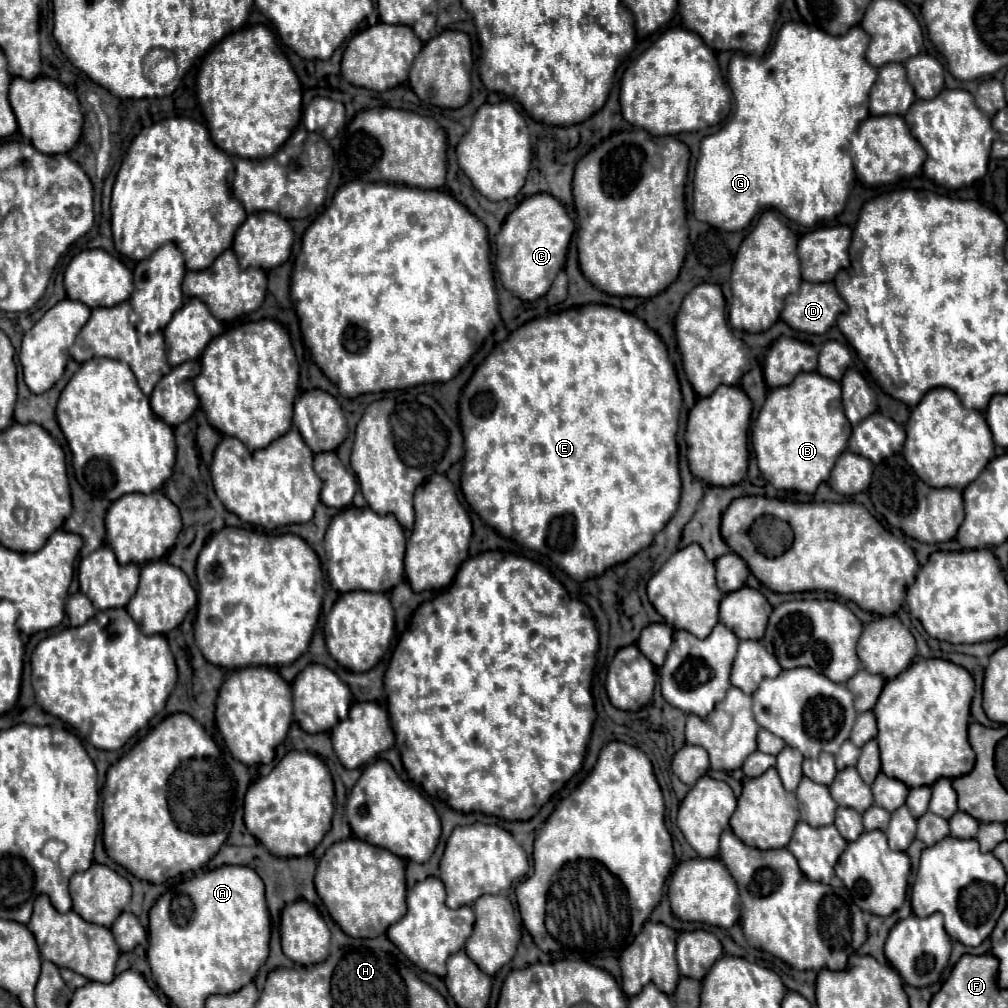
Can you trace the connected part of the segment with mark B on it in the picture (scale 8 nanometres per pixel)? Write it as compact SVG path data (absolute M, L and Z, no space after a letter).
M801 372L789 386L771 390L759 412L759 418L751 426L751 442L763 478L779 490L795 490L807 494L815 494L817 486L829 480L835 460L847 450L849 436L851 424L843 412L841 384L835 380L827 380L817 372Z

